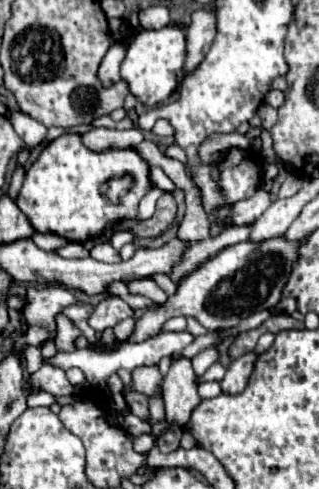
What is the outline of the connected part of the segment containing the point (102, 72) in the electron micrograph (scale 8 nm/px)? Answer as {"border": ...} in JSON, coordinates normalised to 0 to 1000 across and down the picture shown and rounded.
{"border":[[[361,86],[348,90],[348,98],[335,102],[329,119],[317,123],[317,135],[310,135],[310,164],[323,168],[323,176],[348,176],[361,168],[373,168],[373,135],[392,119],[392,102],[398,102],[398,86]]]}

